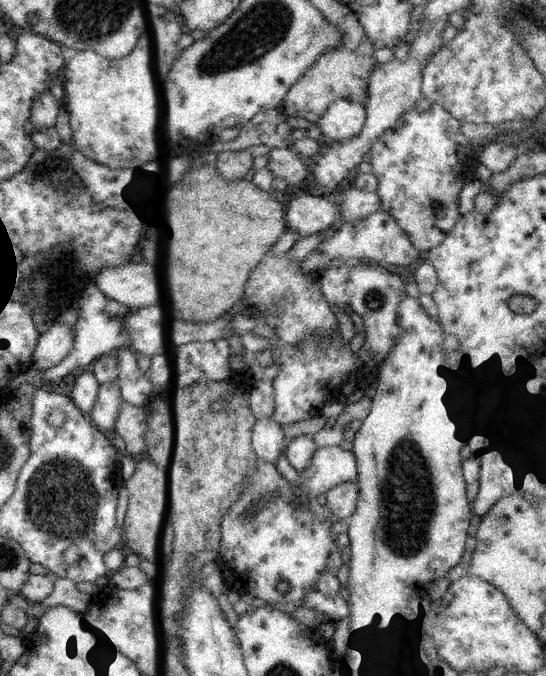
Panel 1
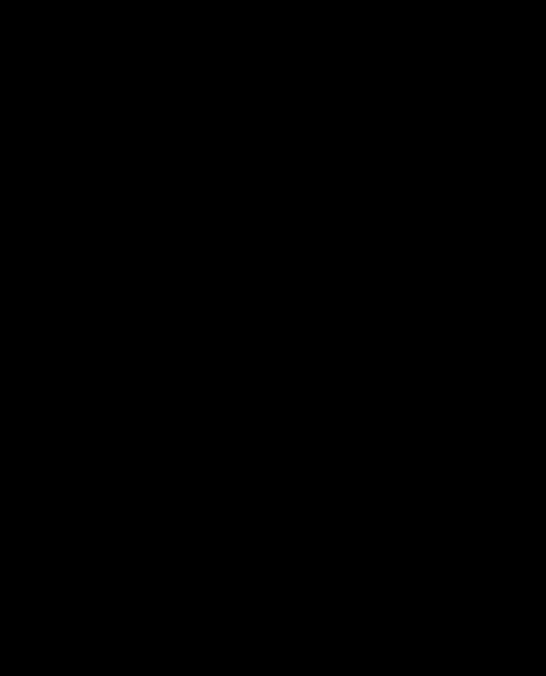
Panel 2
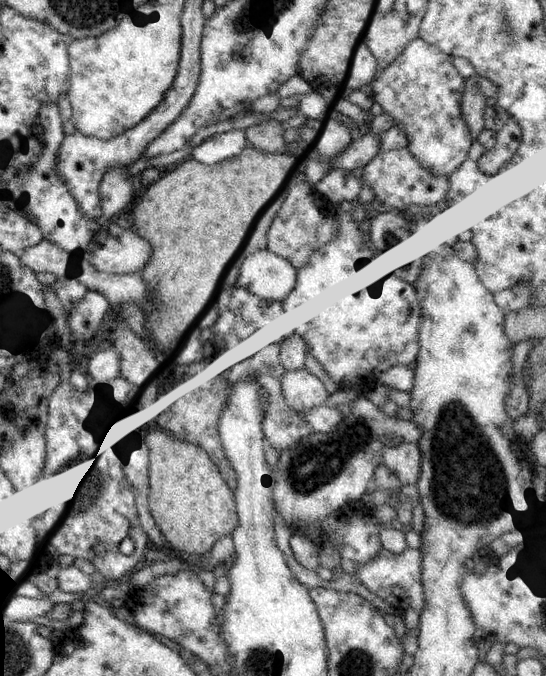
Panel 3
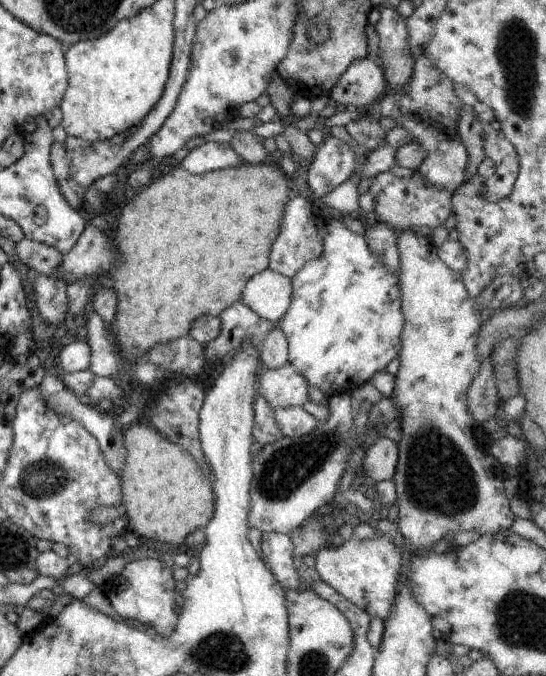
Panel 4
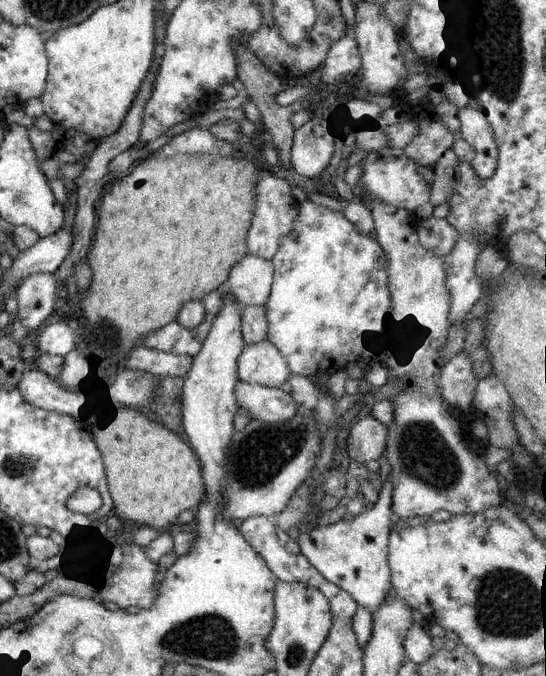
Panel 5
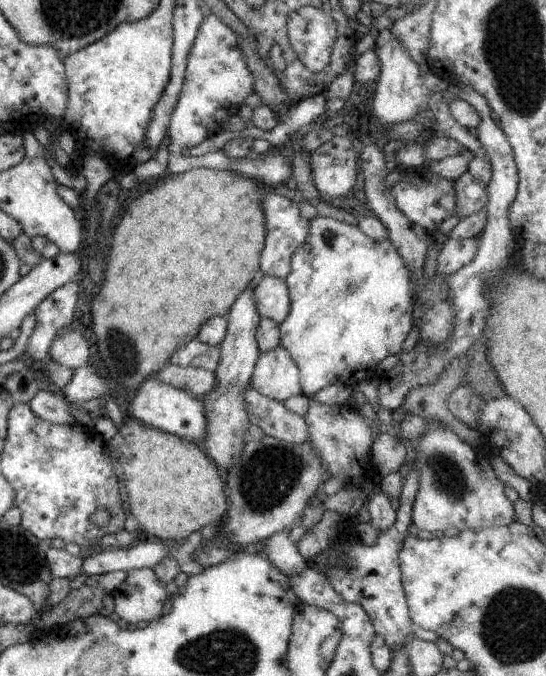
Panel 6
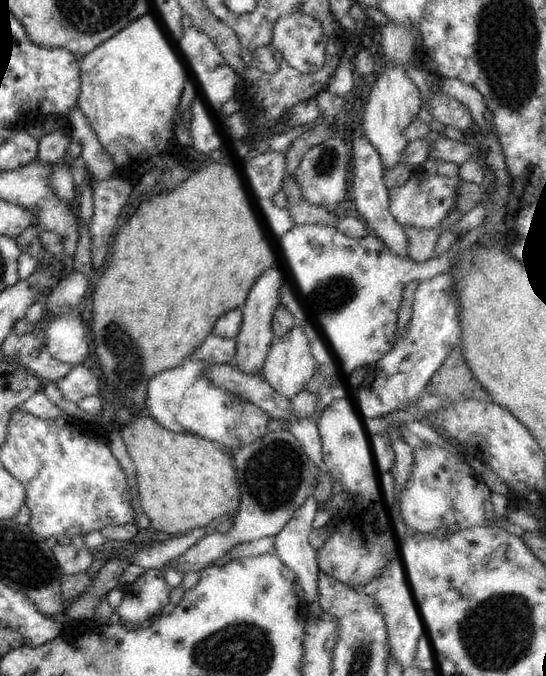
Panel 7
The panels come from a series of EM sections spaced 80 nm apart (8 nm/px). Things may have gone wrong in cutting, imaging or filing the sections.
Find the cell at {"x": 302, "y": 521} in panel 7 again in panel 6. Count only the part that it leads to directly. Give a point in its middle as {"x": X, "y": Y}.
{"x": 280, "y": 551}

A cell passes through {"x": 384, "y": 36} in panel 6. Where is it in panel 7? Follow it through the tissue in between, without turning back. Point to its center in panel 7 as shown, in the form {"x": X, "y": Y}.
{"x": 392, "y": 104}

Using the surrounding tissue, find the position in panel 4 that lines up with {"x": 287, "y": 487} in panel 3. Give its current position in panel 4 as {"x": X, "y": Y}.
{"x": 265, "y": 488}

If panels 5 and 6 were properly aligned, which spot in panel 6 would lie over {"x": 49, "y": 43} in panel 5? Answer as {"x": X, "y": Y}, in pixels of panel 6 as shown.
{"x": 69, "y": 58}

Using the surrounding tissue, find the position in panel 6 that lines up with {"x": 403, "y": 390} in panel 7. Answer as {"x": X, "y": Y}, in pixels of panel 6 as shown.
{"x": 417, "y": 385}

